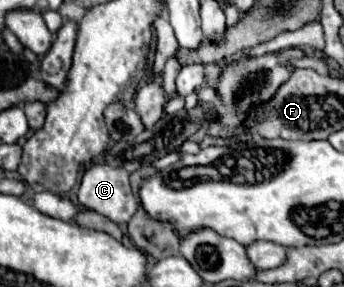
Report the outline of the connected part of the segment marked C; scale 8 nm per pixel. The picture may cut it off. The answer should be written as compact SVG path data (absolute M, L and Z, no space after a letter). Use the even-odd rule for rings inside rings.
M94 163L86 169L78 189L80 205L108 217L118 225L126 225L138 209L128 177L130 173L126 173L126 169Z

